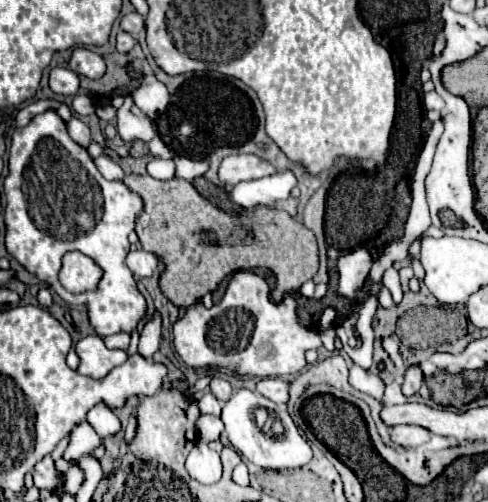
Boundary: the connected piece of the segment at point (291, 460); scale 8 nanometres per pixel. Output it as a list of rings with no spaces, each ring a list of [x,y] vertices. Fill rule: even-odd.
[[[238,390],[234,392],[234,396],[224,404],[222,408],[222,422],[226,426],[226,434],[228,434],[228,440],[232,442],[232,446],[248,460],[252,460],[254,464],[260,464],[262,468],[266,470],[288,470],[288,468],[300,468],[304,464],[308,464],[312,460],[312,448],[308,444],[308,440],[298,432],[294,420],[280,412],[280,408],[270,402],[268,398],[264,398],[262,394],[258,392],[252,392],[252,390]],[[254,408],[266,408],[266,410],[272,410],[280,416],[282,424],[284,424],[284,434],[278,436],[278,438],[270,438],[266,436],[258,426],[256,426],[256,420],[254,420]]]

